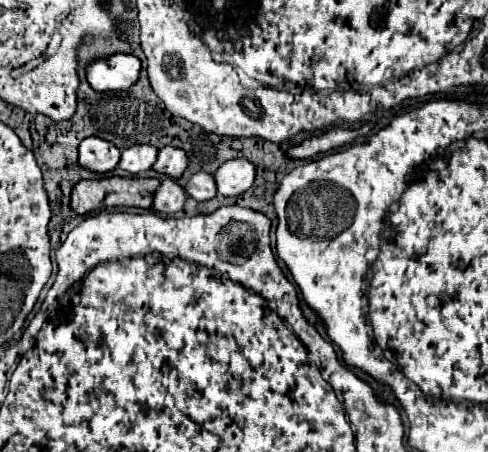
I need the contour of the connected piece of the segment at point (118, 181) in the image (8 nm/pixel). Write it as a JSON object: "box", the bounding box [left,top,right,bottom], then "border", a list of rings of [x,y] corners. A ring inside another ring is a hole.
{"box":[69,177,159,215],"border":[[[103,177],[95,181],[79,181],[71,191],[69,207],[77,215],[87,215],[101,207],[141,207],[149,209],[159,179],[141,177]]]}

